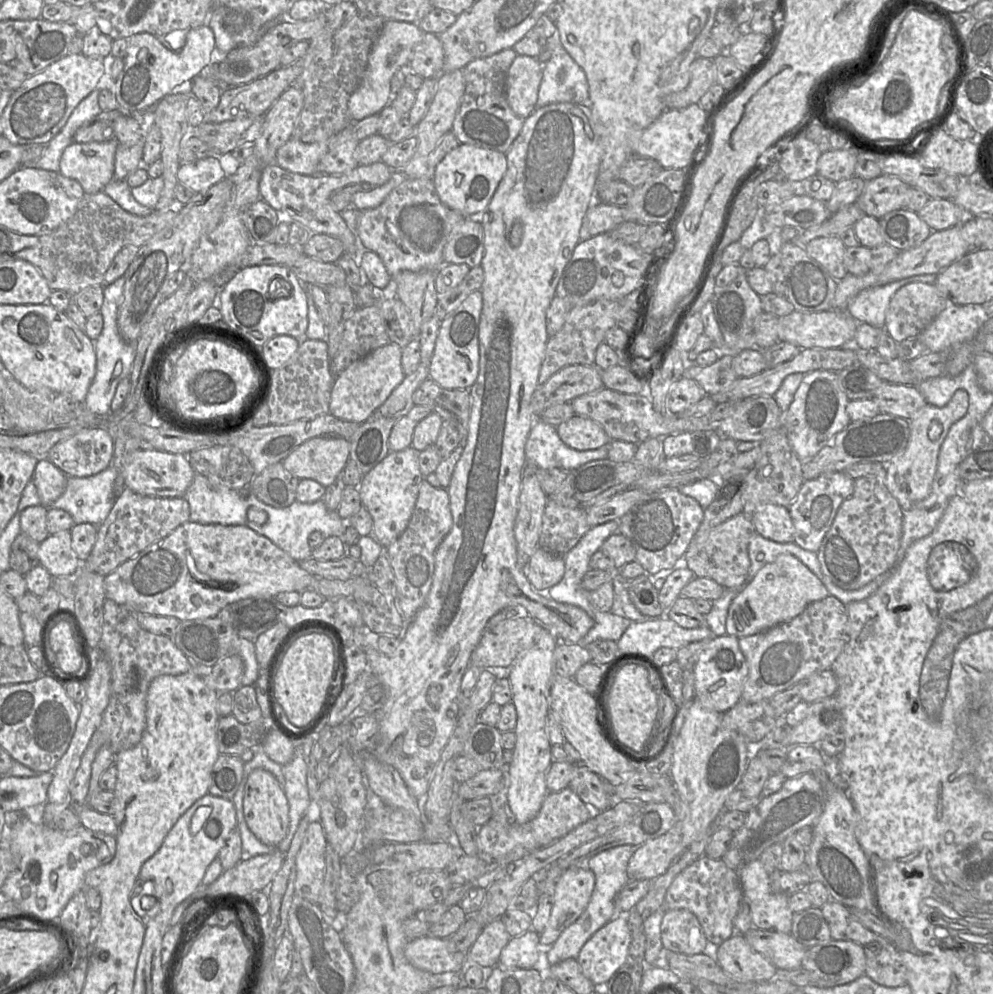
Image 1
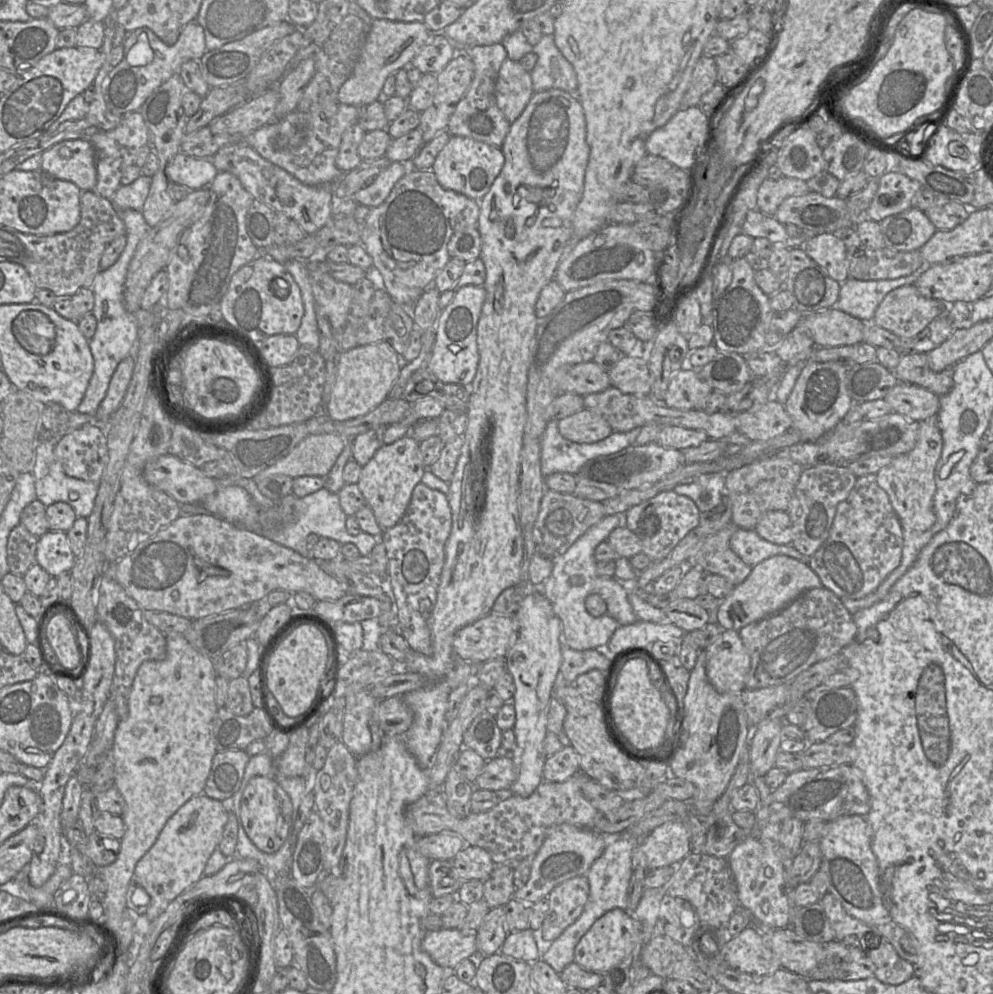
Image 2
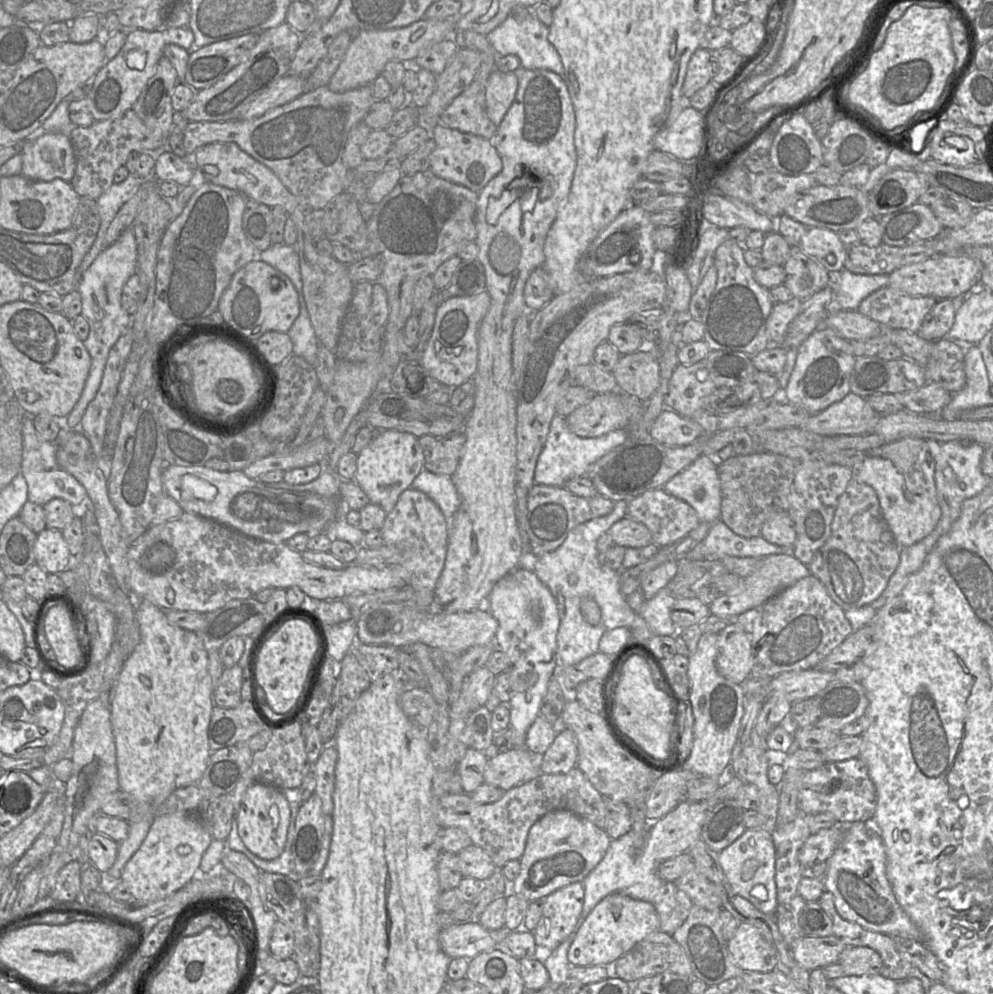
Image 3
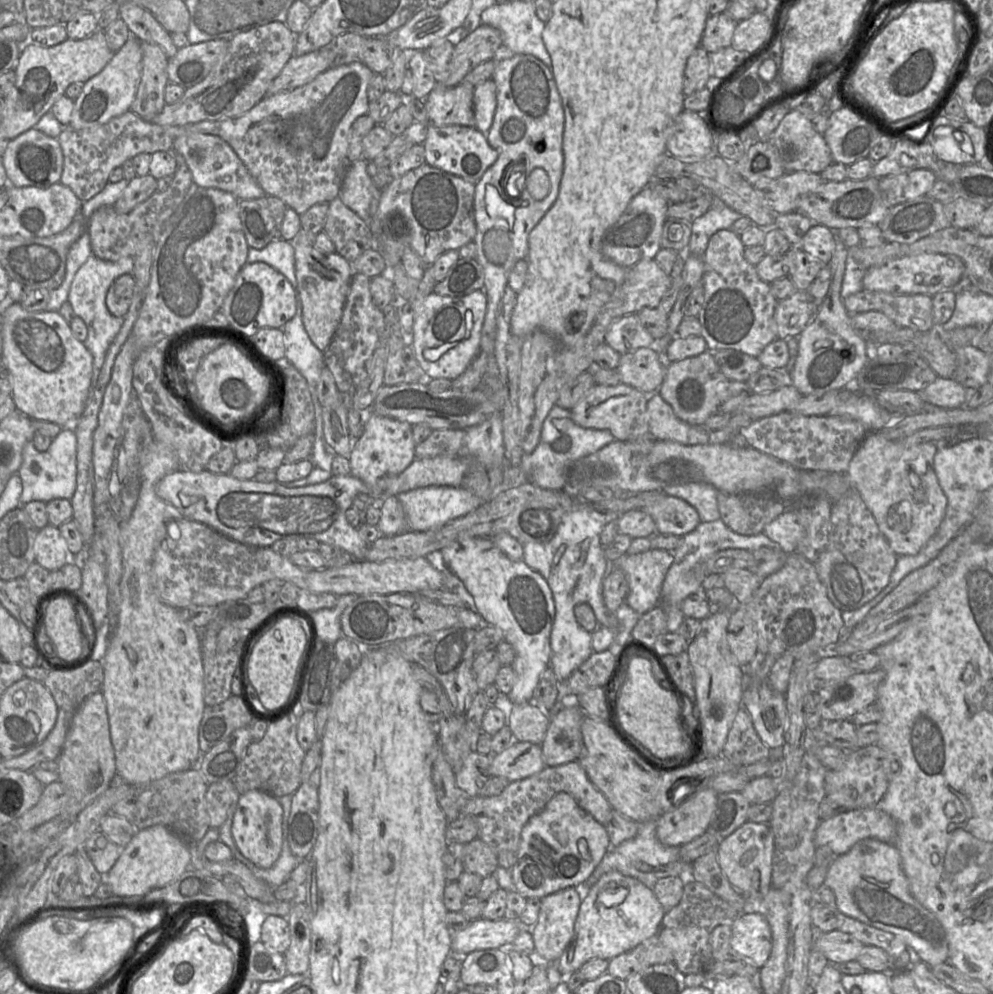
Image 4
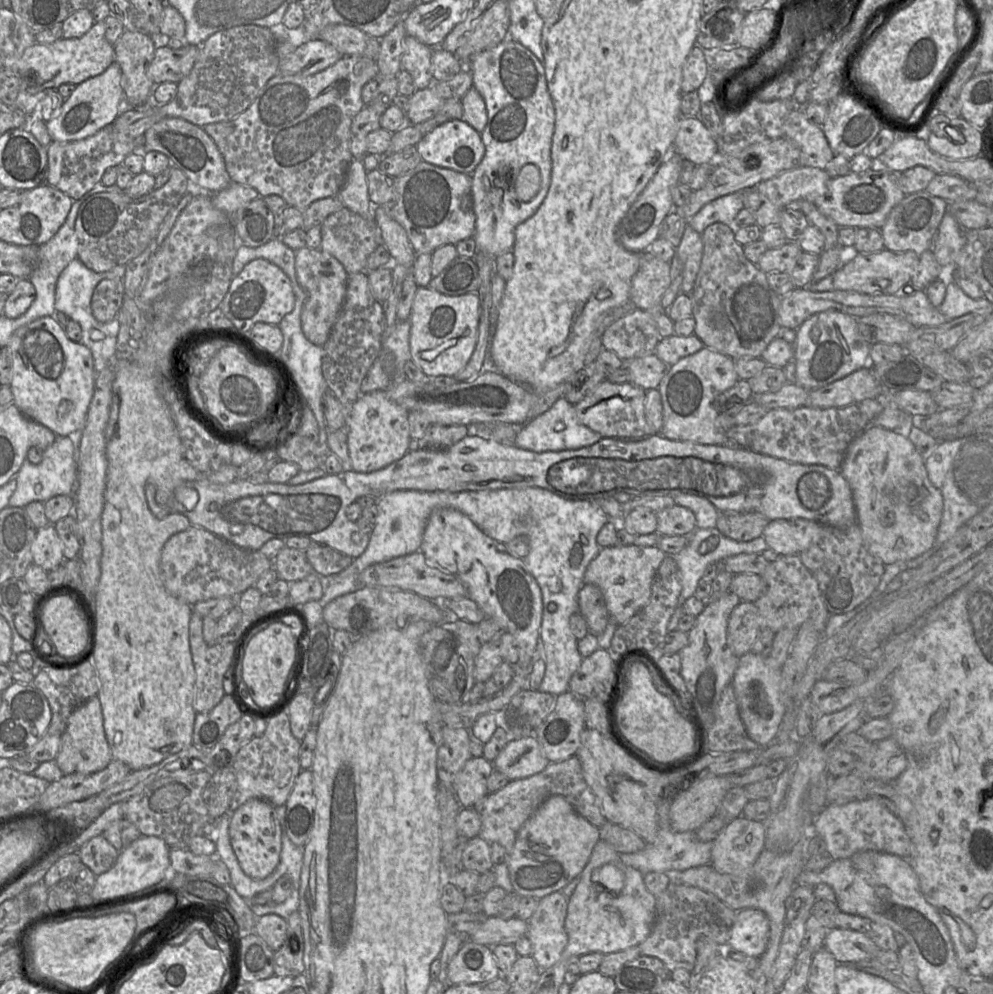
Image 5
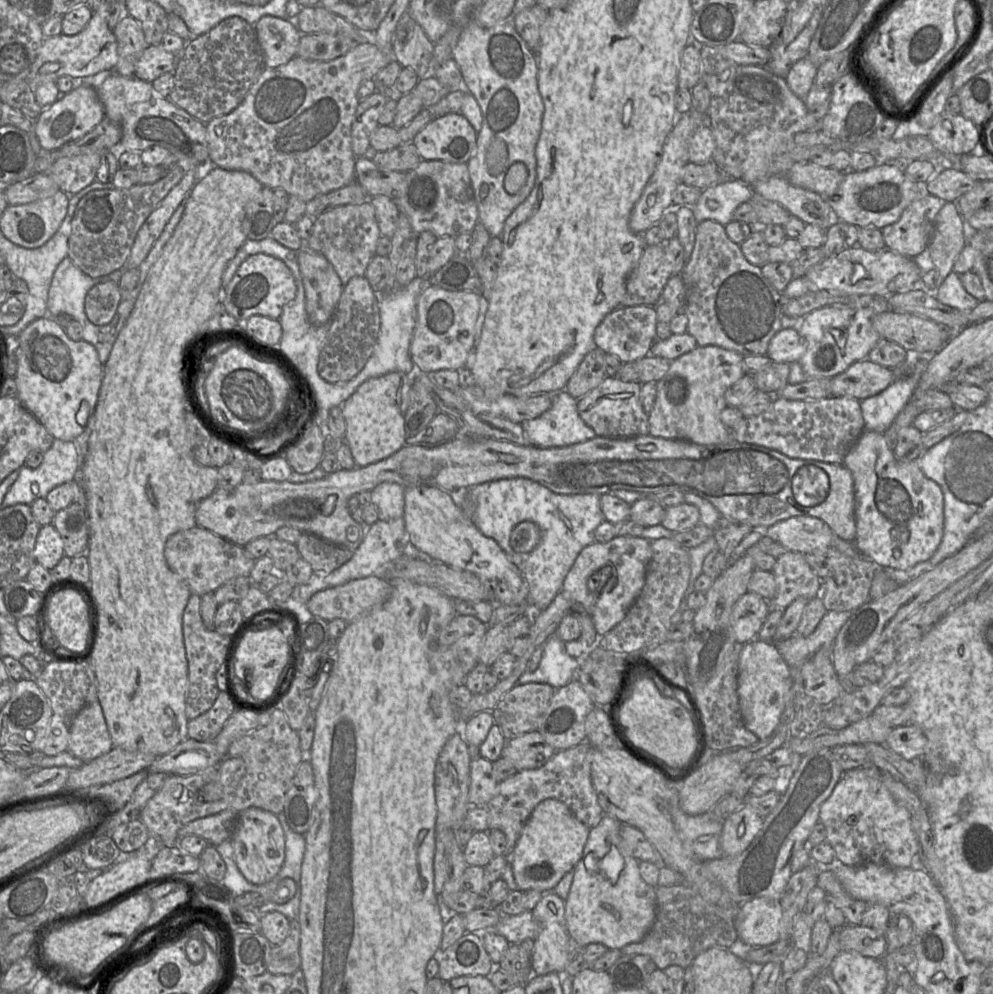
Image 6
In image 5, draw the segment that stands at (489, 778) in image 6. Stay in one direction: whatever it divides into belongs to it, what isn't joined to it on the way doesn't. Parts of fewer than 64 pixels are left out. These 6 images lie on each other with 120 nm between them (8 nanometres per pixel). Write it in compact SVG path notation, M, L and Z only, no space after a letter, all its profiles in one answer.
M483 756L466 762L453 783L453 791L463 808L474 807L488 795L487 781L493 770L493 763Z

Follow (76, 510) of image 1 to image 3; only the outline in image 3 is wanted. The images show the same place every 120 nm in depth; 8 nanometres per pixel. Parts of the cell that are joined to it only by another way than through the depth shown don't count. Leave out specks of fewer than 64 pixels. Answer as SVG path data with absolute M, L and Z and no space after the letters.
M26 413L23 421L23 458L21 474L28 486L28 501L45 505L54 498L69 502L76 509L80 509L88 502L88 494L84 486L71 474L64 471L56 460L57 444L43 440L35 429L33 416Z

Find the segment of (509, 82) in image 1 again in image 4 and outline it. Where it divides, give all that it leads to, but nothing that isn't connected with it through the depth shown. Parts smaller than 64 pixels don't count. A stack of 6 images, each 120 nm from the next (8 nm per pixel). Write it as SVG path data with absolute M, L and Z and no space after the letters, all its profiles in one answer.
M488 79L475 86L473 95L473 110L475 128L487 134L492 126L497 107L496 84Z

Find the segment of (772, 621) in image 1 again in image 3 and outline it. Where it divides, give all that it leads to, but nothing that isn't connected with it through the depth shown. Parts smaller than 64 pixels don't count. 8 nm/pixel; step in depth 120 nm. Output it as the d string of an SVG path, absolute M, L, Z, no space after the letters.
M791 552L767 556L761 560L760 566L755 571L743 579L739 591L733 594L720 594L709 605L710 612L723 619L735 619L740 614L763 604L783 589L810 574L808 566L795 558Z

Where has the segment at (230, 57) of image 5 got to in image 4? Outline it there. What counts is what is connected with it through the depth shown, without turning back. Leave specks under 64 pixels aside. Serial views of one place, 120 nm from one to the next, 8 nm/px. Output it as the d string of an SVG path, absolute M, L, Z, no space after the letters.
M274 22L235 35L229 40L226 54L212 68L209 74L198 84L187 88L183 96L173 104L166 104L162 112L153 119L161 126L185 125L201 121L234 119L253 108L267 94L274 79L294 56L294 48L299 34L289 30L285 23Z

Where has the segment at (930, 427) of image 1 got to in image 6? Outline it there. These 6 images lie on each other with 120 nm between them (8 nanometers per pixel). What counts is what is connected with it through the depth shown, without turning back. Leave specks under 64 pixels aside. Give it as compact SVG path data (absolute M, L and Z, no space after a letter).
M864 430L859 438L850 447L845 455L842 464L851 472L854 481L854 498L855 498L855 523L856 536L854 540L855 548L866 558L870 559L879 568L893 568L907 570L918 563L928 561L938 549L944 531L944 496L940 486L933 480L927 478L917 461L899 462L895 459L892 448L888 444L884 433Z

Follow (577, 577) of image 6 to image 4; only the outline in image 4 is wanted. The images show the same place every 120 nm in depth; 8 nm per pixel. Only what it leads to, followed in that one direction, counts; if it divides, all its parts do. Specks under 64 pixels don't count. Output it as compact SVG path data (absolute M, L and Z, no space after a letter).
M654 549L638 554L626 553L612 562L611 569L623 571L628 581L629 593L625 603L639 615L657 606L672 563L672 552Z

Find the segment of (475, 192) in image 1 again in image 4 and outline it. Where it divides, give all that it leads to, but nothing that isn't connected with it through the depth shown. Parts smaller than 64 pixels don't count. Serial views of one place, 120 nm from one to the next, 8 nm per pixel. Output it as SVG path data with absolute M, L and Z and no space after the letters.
M405 97L405 100L405 104L408 104L414 120L428 125L428 134L423 143L426 164L476 184L486 170L496 162L498 152L491 147L486 134L475 127L461 125L437 127L429 122L423 101L414 97Z

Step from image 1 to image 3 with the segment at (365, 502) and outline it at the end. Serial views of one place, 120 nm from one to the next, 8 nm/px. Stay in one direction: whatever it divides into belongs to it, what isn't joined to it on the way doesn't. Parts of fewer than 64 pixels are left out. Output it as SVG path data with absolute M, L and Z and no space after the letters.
M380 430L372 441L357 454L354 482L366 493L370 502L390 513L401 493L411 488L414 479L424 469L424 451L418 438L408 432Z

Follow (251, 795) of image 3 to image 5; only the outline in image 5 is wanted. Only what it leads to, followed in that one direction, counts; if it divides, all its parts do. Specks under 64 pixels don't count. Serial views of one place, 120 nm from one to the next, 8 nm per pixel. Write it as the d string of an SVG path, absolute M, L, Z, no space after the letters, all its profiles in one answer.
M257 798L245 802L231 814L229 837L239 865L247 876L262 880L274 872L282 850L281 830L275 806Z

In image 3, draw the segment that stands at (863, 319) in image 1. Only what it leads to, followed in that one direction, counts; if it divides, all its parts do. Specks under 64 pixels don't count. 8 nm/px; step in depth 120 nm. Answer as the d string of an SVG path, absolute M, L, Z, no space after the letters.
M844 268L833 276L831 288L834 308L846 311L856 311L867 296L886 287L889 282L887 274L854 274Z

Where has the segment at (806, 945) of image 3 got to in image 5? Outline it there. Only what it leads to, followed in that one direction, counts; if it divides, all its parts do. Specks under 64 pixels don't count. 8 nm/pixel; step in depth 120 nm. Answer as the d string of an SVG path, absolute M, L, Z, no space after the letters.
M838 927L828 930L824 946L838 964L873 960L879 951L877 945L865 934Z

